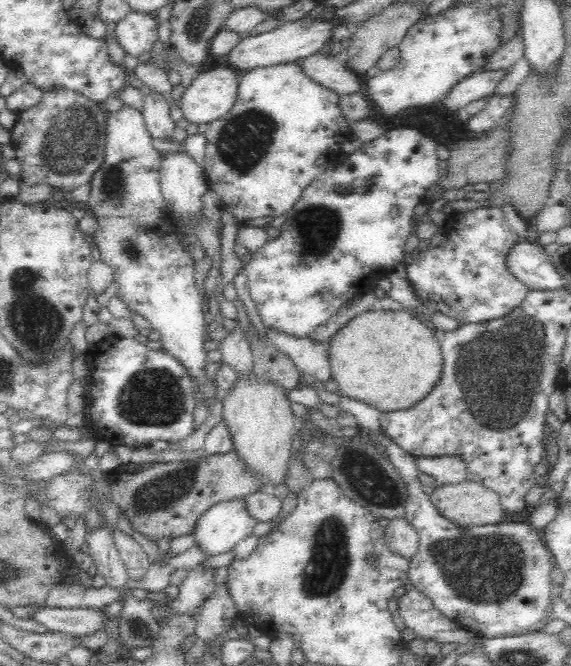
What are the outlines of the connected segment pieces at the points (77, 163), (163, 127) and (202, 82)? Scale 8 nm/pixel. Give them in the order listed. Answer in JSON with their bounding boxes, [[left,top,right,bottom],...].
[[9,91,107,192],[143,91,175,140],[179,66,239,124]]

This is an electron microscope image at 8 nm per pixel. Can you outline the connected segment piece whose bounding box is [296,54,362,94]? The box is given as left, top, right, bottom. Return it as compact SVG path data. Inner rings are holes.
M314 54L296 62L304 75L335 93L350 94L362 88L358 75L349 70L344 63L339 62L335 56L325 57L321 54Z

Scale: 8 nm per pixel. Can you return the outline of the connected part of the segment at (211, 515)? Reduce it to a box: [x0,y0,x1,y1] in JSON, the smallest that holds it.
[191,498,256,557]

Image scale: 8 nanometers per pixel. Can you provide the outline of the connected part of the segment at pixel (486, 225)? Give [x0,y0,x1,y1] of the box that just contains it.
[406,208,530,324]

